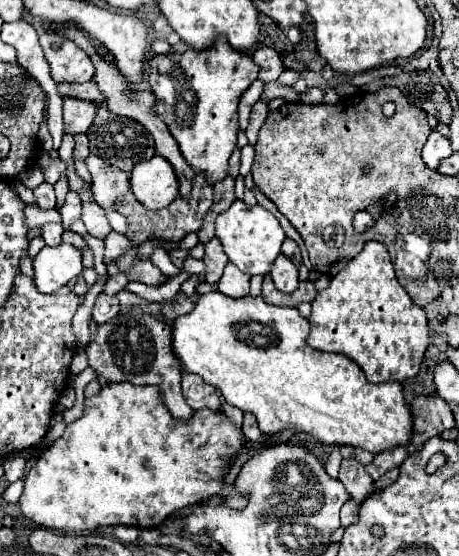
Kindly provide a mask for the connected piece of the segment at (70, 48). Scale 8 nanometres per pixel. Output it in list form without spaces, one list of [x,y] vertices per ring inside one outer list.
[[[43,33],[39,39],[55,83],[85,83],[93,79],[95,67],[89,55],[73,41],[57,33]]]

